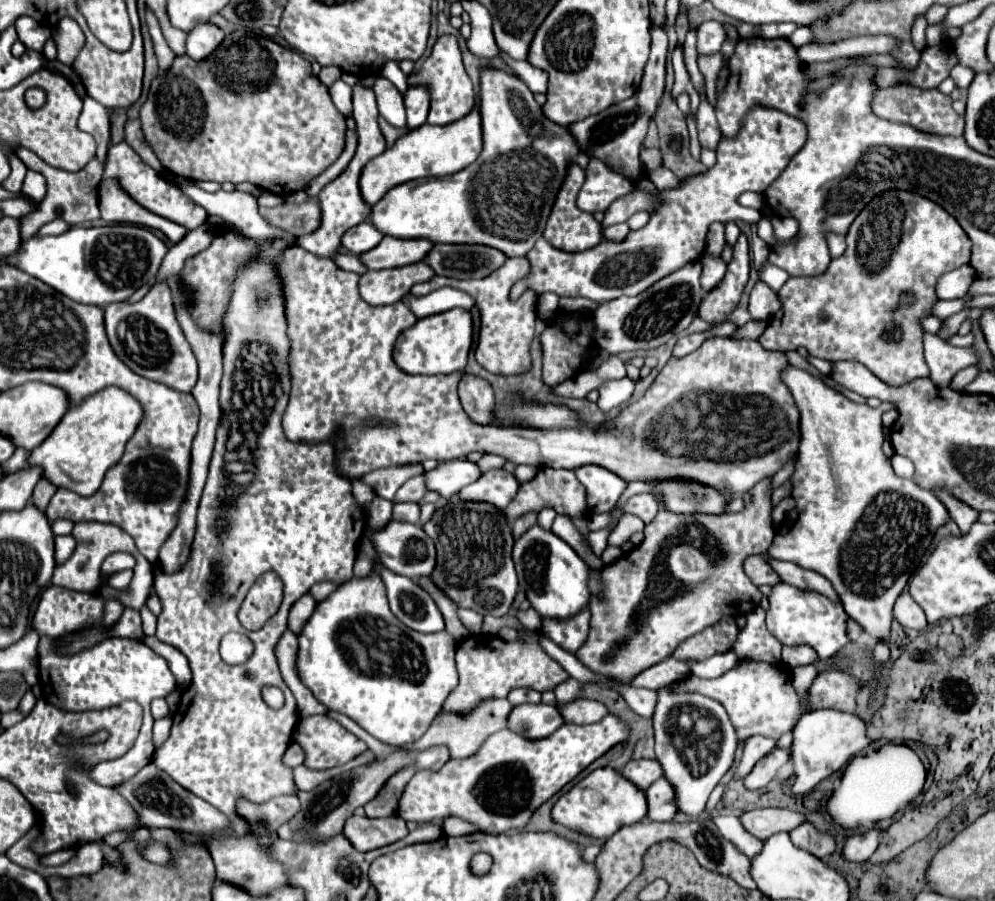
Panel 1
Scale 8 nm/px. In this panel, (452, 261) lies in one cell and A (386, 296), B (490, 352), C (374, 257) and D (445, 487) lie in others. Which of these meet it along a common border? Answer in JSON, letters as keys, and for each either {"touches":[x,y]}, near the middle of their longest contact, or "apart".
{"A":{"touches":[429,266]},"B":{"touches":[471,278]},"C":{"touches":[427,253]},"D":"apart"}

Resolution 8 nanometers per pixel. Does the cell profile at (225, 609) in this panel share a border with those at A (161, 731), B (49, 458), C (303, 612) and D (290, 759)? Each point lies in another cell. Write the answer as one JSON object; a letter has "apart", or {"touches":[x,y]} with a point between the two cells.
{"A":{"touches":[168,735]},"B":"apart","C":{"touches":[292,605]},"D":{"touches":[283,754]}}

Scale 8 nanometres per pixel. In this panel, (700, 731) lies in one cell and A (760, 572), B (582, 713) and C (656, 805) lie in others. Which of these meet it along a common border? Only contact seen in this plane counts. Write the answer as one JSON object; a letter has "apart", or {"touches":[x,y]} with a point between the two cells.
{"A":"apart","B":"apart","C":{"touches":[673,791]}}

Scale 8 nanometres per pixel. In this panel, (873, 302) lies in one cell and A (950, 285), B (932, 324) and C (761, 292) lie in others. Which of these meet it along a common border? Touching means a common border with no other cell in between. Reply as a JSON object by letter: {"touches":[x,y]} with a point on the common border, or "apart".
{"A":{"touches":[946,273]},"B":{"touches":[921,322]},"C":{"touches":[779,306]}}

